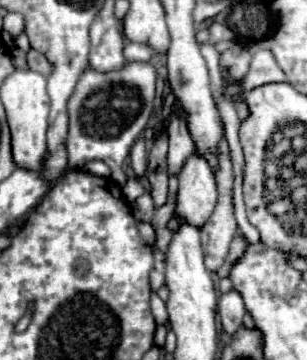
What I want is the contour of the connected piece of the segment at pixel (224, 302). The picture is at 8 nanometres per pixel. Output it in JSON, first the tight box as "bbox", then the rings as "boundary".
{"bbox":[217,290,245,334],"boundary":[[[229,290],[229,292],[221,294],[217,306],[219,306],[219,316],[221,316],[223,330],[229,332],[229,334],[237,332],[237,328],[243,322],[243,314],[245,314],[245,304],[243,304],[243,298],[239,296],[239,292]]]}

